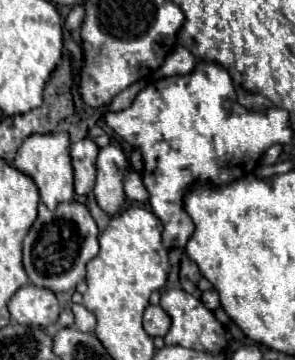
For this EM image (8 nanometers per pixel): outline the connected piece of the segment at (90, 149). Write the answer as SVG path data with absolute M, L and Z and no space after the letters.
M90 138L78 140L70 146L70 158L74 168L74 190L78 196L84 196L94 188L96 154L98 154L98 146Z

